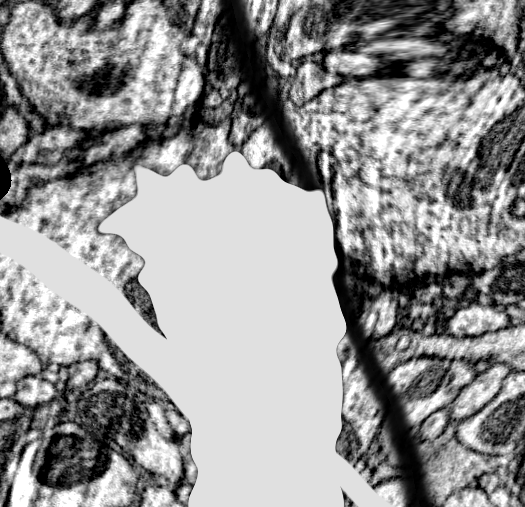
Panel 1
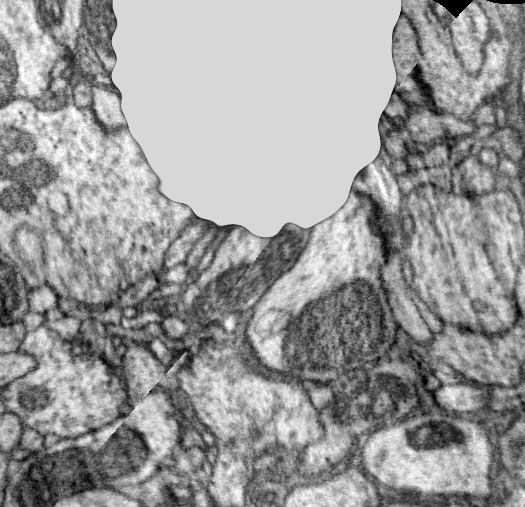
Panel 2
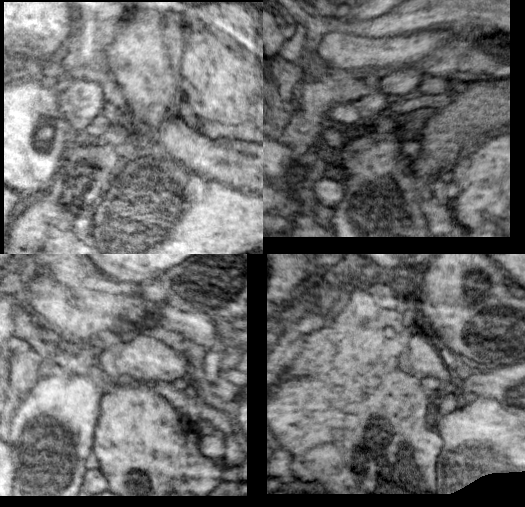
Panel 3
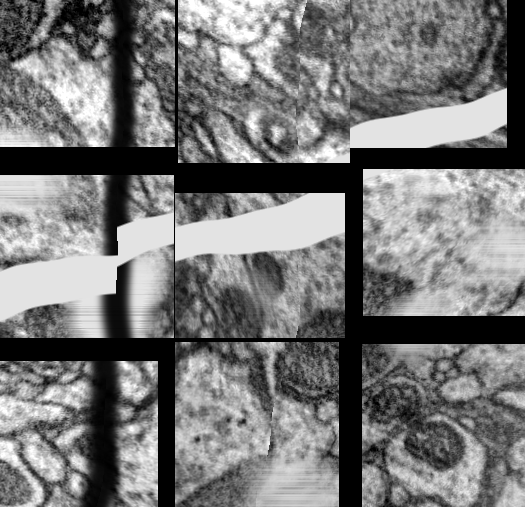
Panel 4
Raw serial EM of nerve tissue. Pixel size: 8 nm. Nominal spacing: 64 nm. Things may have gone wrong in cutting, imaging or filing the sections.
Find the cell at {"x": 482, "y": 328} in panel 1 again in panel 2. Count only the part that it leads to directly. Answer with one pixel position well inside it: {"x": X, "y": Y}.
{"x": 0, "y": 370}

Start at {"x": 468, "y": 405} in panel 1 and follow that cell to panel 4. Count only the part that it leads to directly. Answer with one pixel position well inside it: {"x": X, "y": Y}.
{"x": 44, "y": 459}

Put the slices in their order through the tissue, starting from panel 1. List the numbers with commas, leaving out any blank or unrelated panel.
1, 4, 2, 3

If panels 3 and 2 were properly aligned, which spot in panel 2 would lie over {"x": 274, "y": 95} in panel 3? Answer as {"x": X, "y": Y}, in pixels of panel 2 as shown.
{"x": 421, "y": 175}

